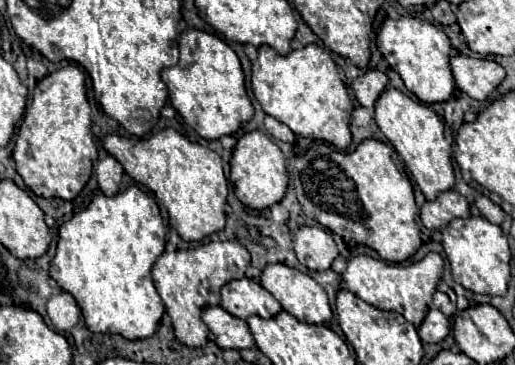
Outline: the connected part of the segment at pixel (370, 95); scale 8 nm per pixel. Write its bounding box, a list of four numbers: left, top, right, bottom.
[351,70,389,110]

